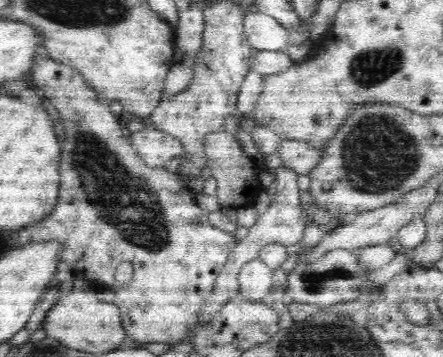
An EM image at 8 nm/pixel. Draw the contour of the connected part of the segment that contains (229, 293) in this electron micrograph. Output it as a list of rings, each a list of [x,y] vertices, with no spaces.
[[[280,166],[275,169],[275,180],[277,191],[274,200],[268,210],[258,217],[255,225],[248,230],[248,235],[238,242],[232,251],[229,260],[224,265],[224,269],[218,275],[214,292],[210,293],[202,307],[200,307],[200,322],[207,324],[212,316],[222,309],[224,304],[234,296],[238,296],[240,291],[239,277],[241,269],[246,262],[259,257],[262,247],[270,243],[280,243],[284,246],[290,246],[300,243],[307,227],[306,214],[302,210],[300,201],[300,191],[298,191],[298,173],[294,168],[284,168]]]

